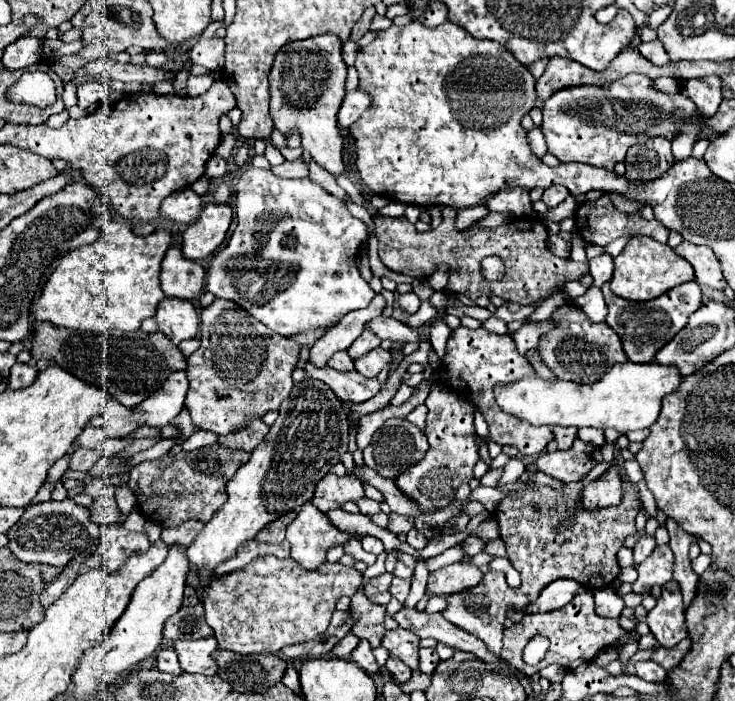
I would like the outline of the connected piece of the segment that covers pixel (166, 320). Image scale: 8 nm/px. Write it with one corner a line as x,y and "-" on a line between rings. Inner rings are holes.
165,297
155,313
159,331
163,331
173,345
179,345
185,339
193,339
199,333
199,315
193,303
183,299

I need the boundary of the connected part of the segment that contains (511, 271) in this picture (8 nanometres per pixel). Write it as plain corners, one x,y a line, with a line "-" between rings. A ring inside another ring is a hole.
441,205
439,211
443,215
441,225
437,229
425,231
425,233
418,233
415,225
405,217
398,221
396,217
375,215
379,257
391,271
405,273
415,279
429,279
435,273
437,265
443,263
449,267
449,281
447,281
449,293
465,295
473,301
479,299
481,295
487,295
487,297
499,295
503,299
511,299
521,305
533,305
539,297
547,295
553,287
563,289
563,285
567,281
573,281
573,279
577,281
583,273
589,271
587,263
575,263
573,259
561,259
549,251
549,247
547,247
549,233
545,231
543,223
531,223
529,229
521,229
521,221
513,219
511,223
505,223
495,229
471,225
469,229
459,231
455,227
457,209
453,209
449,205
-
491,253
497,253
507,263
507,275
505,275
505,279
501,279
497,283
485,281
479,275
481,257
487,257

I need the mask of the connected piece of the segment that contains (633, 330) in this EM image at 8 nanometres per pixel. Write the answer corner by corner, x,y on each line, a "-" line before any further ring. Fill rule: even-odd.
687,281
685,285
677,285
677,289
669,289
669,293
657,297
657,301
625,301
609,289
609,283
605,283
601,291
609,309
607,325
621,337
623,349
633,363
653,361
655,351
671,341
687,325
689,315
701,307
701,287
695,281

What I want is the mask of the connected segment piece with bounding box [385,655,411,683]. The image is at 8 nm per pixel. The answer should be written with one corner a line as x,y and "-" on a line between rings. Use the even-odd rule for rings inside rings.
389,655
385,669
389,673
393,673
393,677
395,677
397,683
403,683
403,681
407,681
411,677
411,669
403,661
397,661
397,657
393,657
393,655

